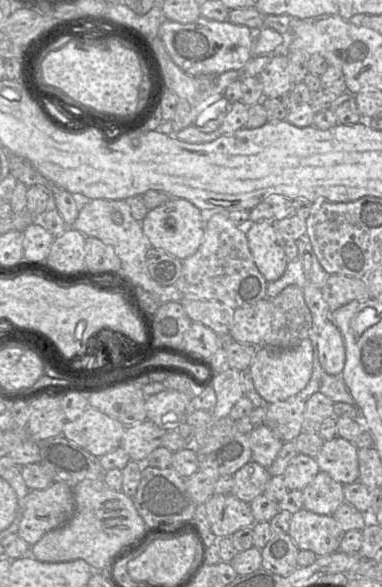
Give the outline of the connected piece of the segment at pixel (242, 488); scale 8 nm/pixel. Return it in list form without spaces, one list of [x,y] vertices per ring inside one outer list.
[[[251,460],[233,475],[231,494],[238,500],[249,504],[264,493],[270,477],[267,468]]]

